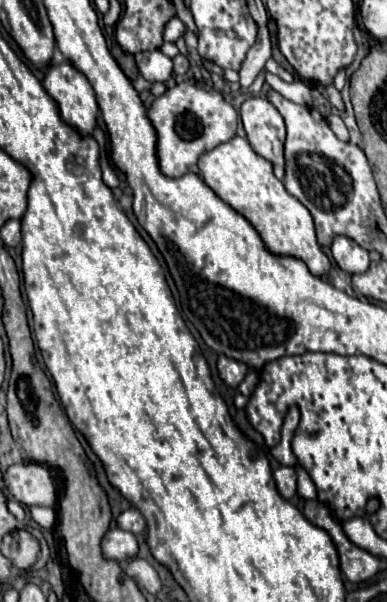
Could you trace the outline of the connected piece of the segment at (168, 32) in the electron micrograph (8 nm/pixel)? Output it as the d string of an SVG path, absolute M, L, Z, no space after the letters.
M172 18L164 30L164 40L166 42L176 42L178 38L182 38L186 34L186 26L182 24L180 18Z

